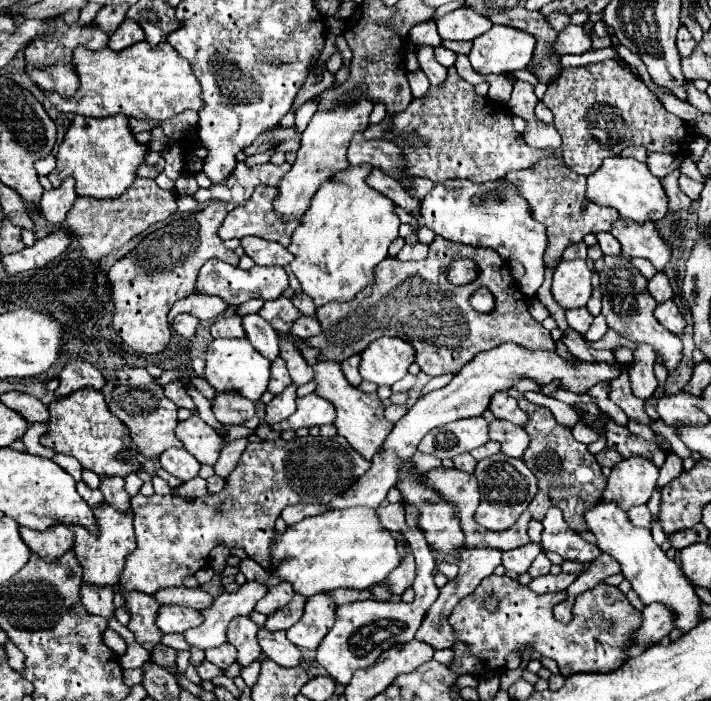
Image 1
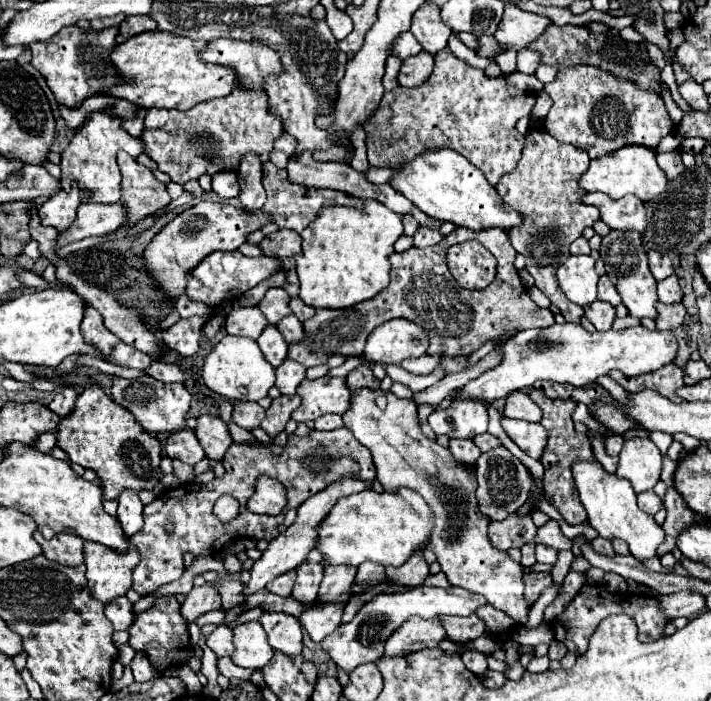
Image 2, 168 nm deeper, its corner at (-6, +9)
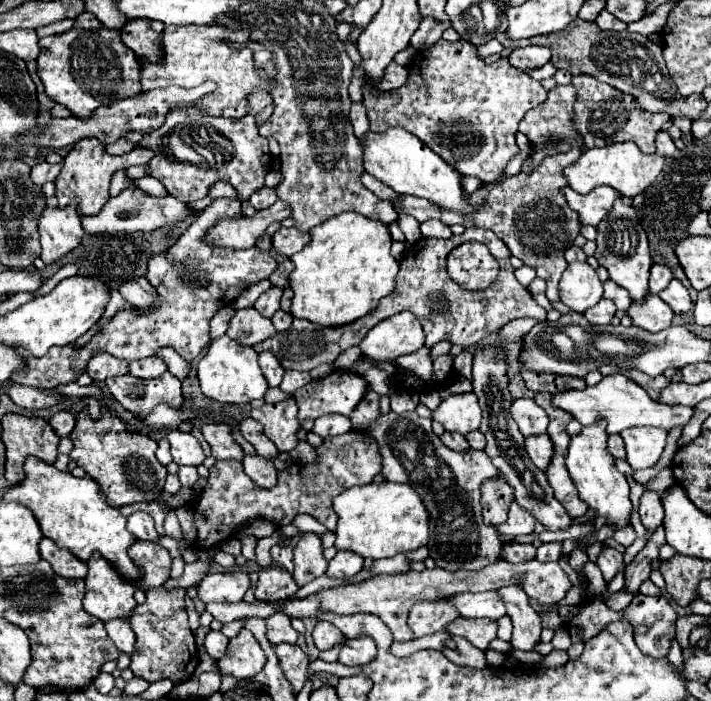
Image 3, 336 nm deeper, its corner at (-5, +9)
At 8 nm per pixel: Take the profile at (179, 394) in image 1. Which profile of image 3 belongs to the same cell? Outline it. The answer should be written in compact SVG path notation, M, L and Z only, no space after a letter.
M156 357L130 361L130 375L140 377L140 379L154 379L154 377L160 377L162 373L166 373L166 371L168 371L166 363L162 359L156 359Z

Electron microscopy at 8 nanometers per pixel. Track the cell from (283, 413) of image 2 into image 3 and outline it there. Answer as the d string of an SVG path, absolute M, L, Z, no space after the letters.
M290 397L276 405L264 403L260 409L252 411L252 417L264 425L266 437L274 441L278 451L290 451L298 443L296 431L300 423L296 419L296 413L298 413L296 399Z

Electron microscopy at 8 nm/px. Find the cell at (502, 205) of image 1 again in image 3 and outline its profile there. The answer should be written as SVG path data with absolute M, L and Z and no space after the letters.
M390 127L384 133L366 133L366 147L364 147L364 169L374 175L384 185L392 187L396 193L408 193L422 199L428 199L430 203L456 213L474 213L478 211L478 205L472 205L468 201L468 193L462 189L462 175L450 167L438 153L430 151L416 135L408 133L402 127Z

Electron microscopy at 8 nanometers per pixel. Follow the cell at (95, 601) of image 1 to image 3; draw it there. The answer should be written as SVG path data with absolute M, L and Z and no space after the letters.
M110 619L110 623L106 623L106 631L108 637L114 641L114 645L124 651L124 653L132 653L134 651L134 631L130 627L130 619Z

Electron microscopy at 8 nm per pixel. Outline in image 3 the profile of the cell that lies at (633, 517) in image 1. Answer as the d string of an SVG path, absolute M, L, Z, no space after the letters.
M648 489L644 491L644 495L640 497L640 507L638 507L638 513L640 513L640 519L644 523L646 529L656 529L658 523L664 521L664 507L662 507L662 499L660 499L660 493Z

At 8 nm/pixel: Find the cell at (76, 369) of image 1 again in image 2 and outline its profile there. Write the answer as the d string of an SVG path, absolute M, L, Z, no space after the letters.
M65 385L63 391L57 391L57 393L55 393L55 399L49 403L49 409L51 409L53 413L57 413L61 419L65 419L67 415L73 413L75 399L77 399L75 389L69 387L69 385Z

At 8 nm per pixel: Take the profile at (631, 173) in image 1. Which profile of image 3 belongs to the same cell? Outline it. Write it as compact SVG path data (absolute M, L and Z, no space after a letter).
M614 143L610 147L586 149L574 165L564 169L564 175L568 179L568 185L578 193L590 193L598 185L610 185L624 197L636 197L642 191L646 191L650 183L654 183L662 167L664 167L664 157L656 153L646 155L638 151L634 143Z

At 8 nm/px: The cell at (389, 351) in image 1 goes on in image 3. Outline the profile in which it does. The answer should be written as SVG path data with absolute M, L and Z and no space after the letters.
M402 311L370 329L360 343L360 349L374 361L390 361L398 355L414 353L422 345L424 331L420 321L410 311Z

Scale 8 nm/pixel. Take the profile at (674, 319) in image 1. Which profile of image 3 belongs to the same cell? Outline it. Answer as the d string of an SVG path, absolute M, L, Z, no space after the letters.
M646 295L644 303L630 305L628 315L632 317L632 323L636 327L642 327L650 333L658 333L672 325L674 311L670 311L670 307L666 303L662 303L662 299L658 295Z

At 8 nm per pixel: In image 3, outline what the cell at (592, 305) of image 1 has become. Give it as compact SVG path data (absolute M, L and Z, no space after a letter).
M608 279L604 283L604 297L606 299L612 299L614 305L616 305L616 309L624 309L626 311L632 305L632 299L630 299L628 291L622 289L620 285L616 285L612 279Z

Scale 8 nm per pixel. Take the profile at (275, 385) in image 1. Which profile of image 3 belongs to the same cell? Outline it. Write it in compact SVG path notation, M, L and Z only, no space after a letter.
M286 371L284 379L280 383L280 389L284 393L294 393L296 389L300 389L302 385L306 385L310 381L308 373L300 373L300 371Z

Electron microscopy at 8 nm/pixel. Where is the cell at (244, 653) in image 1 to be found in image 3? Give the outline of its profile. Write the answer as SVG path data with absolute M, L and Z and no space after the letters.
M242 629L234 639L230 639L226 655L218 661L222 675L234 675L238 679L254 677L266 665L266 653L262 651L258 639L246 629Z

